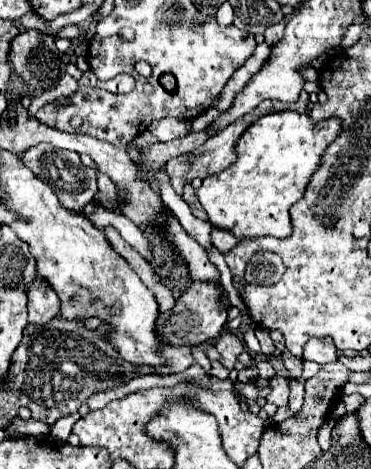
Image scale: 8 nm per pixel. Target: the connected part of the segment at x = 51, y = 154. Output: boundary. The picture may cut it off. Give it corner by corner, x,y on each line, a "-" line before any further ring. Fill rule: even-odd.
38,144
36,148
30,148
24,152
24,158
22,158
24,166
28,166
40,180
44,182
58,182
58,190
56,196
58,200
62,202
62,206
74,210
74,212
82,212
84,206
92,204
96,194
98,194
98,188
96,188
96,170
92,168
86,168
82,162
80,162
80,156
74,154
74,152
66,152
66,150
54,150
54,146
48,146
48,144

